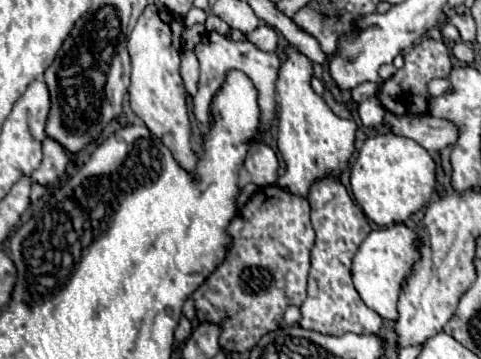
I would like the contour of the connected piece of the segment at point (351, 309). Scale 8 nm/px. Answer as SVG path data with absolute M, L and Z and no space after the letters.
M325 174L315 180L309 188L307 200L311 204L311 222L315 228L315 246L311 248L311 270L307 300L301 306L299 326L305 330L315 330L321 334L343 336L347 332L355 334L377 334L383 326L383 318L371 310L353 286L351 262L361 242L369 236L371 226L363 210L351 200L349 192L339 178Z

